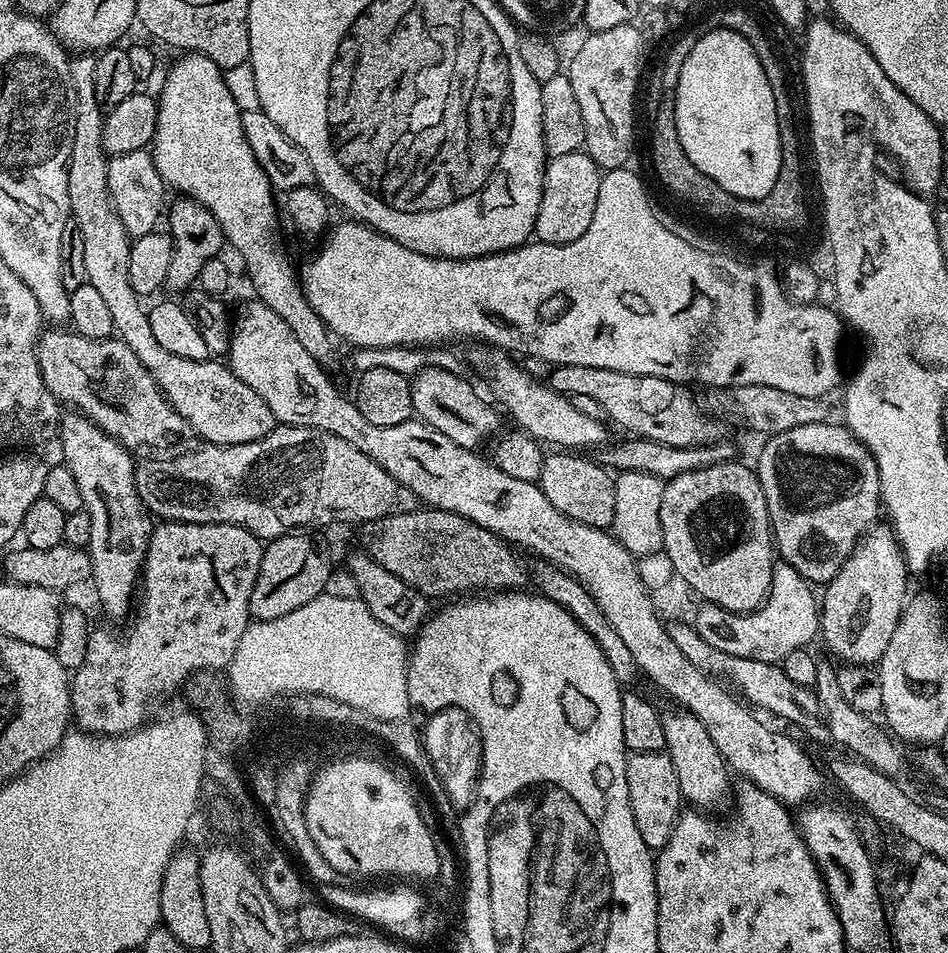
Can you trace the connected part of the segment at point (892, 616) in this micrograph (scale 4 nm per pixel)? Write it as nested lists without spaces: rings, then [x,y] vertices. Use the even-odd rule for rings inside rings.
[[[873,526],[860,537],[856,549],[848,556],[844,568],[838,572],[822,592],[820,604],[820,632],[822,640],[832,650],[837,661],[848,666],[872,666],[886,654],[886,646],[890,646],[890,638],[894,634],[894,626],[898,626],[904,605],[909,599],[908,579],[910,573],[904,560],[904,552],[896,541],[896,533],[891,527]]]

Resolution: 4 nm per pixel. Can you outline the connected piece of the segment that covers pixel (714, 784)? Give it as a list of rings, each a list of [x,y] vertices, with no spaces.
[[[675,710],[676,712],[663,713],[664,729],[666,730],[666,751],[670,762],[674,762],[674,774],[678,774],[678,786],[680,795],[685,801],[688,800],[693,809],[712,810],[716,808],[724,799],[729,799],[730,784],[728,788],[728,776],[730,769],[722,758],[718,746],[714,746],[714,741],[710,739],[710,734],[706,731],[706,726],[694,718],[685,710]]]

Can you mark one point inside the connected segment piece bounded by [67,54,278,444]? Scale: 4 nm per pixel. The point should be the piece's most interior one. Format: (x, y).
(213, 401)

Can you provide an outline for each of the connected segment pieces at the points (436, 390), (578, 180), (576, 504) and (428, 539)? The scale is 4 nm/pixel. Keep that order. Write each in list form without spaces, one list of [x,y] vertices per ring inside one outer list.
[[[424,368],[411,377],[411,382],[413,413],[434,430],[446,434],[450,442],[458,442],[458,446],[476,450],[481,447],[479,444],[483,440],[488,440],[493,435],[492,440],[501,431],[501,413],[491,403],[488,405],[468,385],[467,379],[456,377],[440,368]]]
[[[587,151],[574,154],[558,154],[544,165],[544,189],[538,206],[535,239],[541,244],[569,244],[574,238],[582,238],[594,218],[594,206],[598,202],[598,186],[602,169],[589,158]]]
[[[556,450],[545,455],[539,478],[540,489],[554,510],[562,510],[566,518],[574,518],[574,522],[582,522],[586,526],[611,529],[614,522],[614,490],[617,481],[609,469],[596,463],[595,459],[584,454],[573,454],[568,450]]]
[[[417,506],[413,512],[407,512],[406,514],[390,514],[389,516],[383,516],[377,520],[371,520],[368,524],[359,525],[358,532],[360,532],[360,544],[359,547],[363,551],[367,552],[368,556],[378,564],[378,566],[384,566],[390,574],[394,574],[398,578],[402,578],[402,582],[406,582],[416,591],[429,598],[435,598],[435,596],[448,596],[444,598],[456,598],[461,594],[491,594],[493,592],[507,592],[509,590],[520,590],[525,587],[524,583],[529,583],[530,572],[524,564],[515,556],[517,553],[513,551],[511,547],[500,537],[495,536],[490,530],[486,530],[482,526],[478,526],[474,522],[470,522],[470,518],[462,518],[462,514],[454,514],[450,510],[438,510],[437,508],[430,508],[427,506]]]

